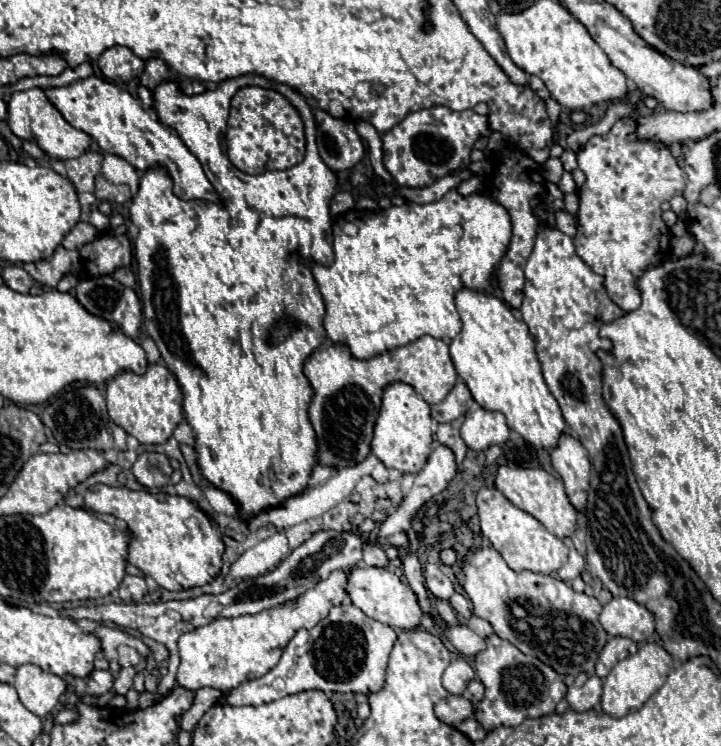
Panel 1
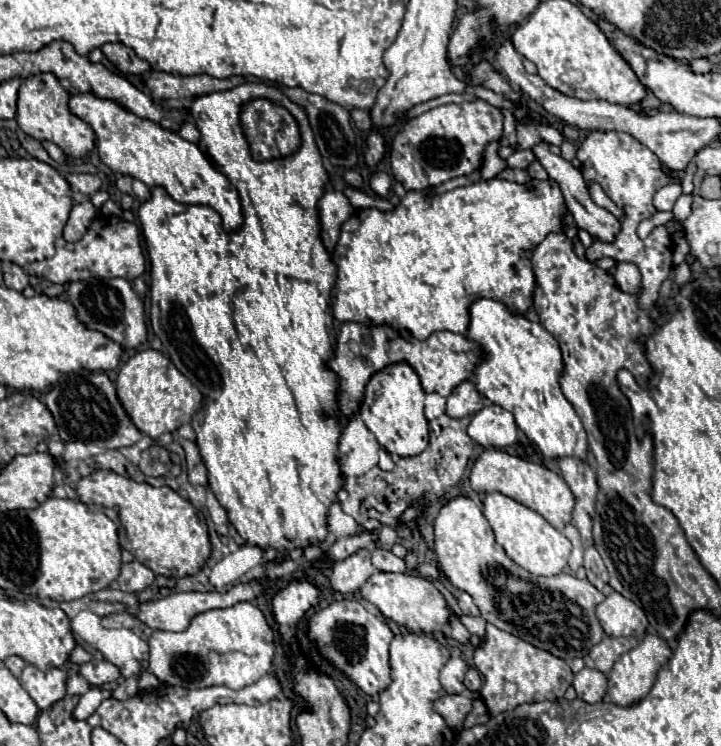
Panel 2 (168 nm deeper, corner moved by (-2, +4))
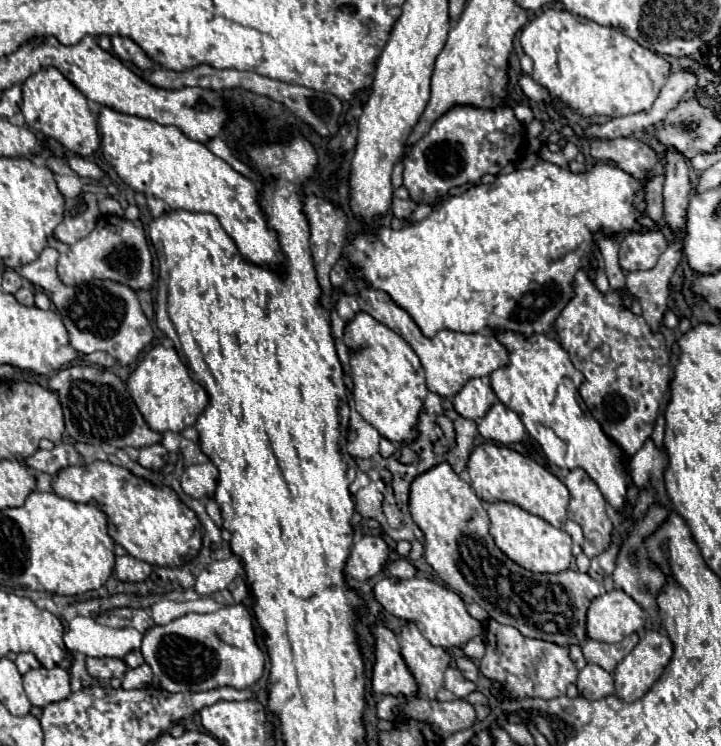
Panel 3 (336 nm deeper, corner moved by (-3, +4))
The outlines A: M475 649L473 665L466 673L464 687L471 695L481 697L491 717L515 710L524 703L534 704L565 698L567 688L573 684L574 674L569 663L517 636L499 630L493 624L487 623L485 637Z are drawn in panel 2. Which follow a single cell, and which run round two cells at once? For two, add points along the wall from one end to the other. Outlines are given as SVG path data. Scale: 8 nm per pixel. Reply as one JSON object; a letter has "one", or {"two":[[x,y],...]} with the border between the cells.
{"A":{"two":[[472,665],[482,680],[478,695]]}}

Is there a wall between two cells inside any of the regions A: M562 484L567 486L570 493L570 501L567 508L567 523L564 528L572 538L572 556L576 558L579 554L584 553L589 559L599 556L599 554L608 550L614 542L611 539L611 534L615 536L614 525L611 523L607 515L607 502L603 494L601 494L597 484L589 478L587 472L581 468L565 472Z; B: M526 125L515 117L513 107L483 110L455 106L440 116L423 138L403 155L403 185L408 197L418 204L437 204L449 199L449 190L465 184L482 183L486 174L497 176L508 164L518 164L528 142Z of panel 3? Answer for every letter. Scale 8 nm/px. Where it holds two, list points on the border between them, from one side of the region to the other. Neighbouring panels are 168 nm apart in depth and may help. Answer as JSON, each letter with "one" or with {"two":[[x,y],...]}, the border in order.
{"A":{"two":[[568,520],[574,521],[581,528],[583,534],[582,552]]},"B":"one"}

